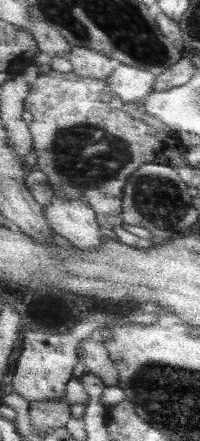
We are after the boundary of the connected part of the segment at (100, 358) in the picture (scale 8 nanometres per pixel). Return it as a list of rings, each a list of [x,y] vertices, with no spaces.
[[[100,336],[86,339],[80,345],[80,361],[86,365],[86,371],[97,372],[108,386],[120,385],[120,373],[109,348]]]

